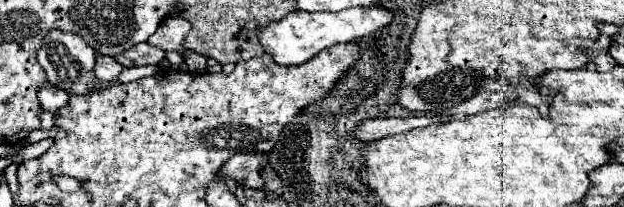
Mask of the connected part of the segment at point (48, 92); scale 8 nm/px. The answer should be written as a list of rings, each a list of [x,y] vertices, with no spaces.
[[[46,86],[40,92],[40,104],[44,110],[48,110],[52,116],[56,116],[56,112],[68,104],[68,94],[64,94],[62,90],[58,90],[54,86]]]

